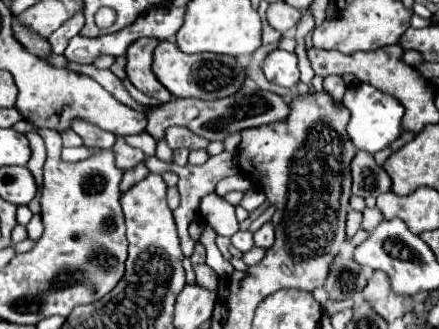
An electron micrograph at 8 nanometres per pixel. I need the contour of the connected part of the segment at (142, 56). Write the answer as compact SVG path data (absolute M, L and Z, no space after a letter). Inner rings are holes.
M138 39L134 41L126 51L126 75L130 83L146 93L148 97L158 99L160 103L166 103L172 99L172 95L158 83L156 75L152 73L152 51L158 45L154 39Z

